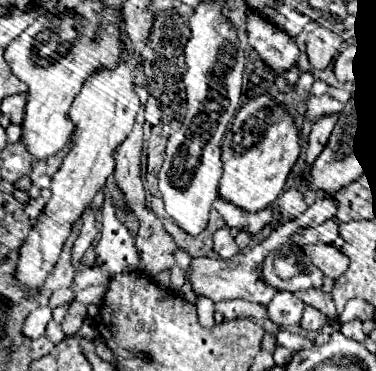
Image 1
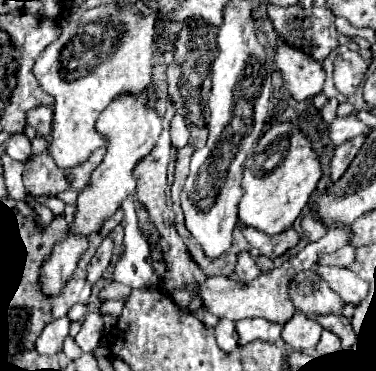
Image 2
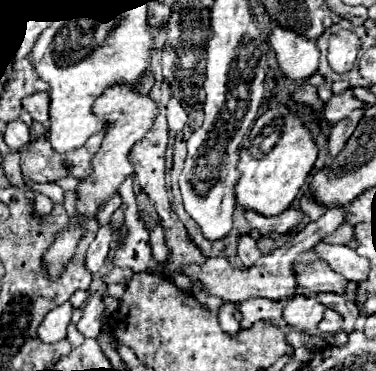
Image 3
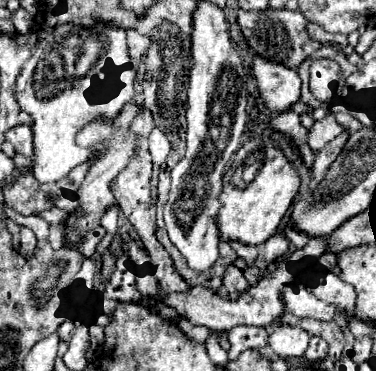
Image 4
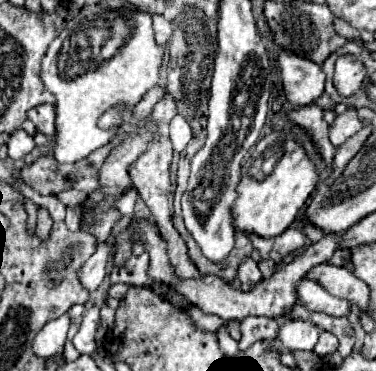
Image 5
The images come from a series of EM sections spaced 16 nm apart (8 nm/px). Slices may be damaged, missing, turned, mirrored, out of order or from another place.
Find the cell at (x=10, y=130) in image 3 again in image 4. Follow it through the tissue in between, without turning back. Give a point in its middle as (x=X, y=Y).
(x=1, y=165)

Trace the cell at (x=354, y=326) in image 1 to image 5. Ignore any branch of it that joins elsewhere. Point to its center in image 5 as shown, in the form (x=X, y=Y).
(x=373, y=342)

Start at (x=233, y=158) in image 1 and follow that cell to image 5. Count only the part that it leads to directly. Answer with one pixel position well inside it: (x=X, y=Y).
(x=276, y=179)

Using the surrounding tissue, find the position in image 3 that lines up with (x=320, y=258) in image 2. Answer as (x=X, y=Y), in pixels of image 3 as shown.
(x=320, y=236)

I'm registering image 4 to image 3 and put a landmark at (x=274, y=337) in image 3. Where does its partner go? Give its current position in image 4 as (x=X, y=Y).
(x=262, y=365)

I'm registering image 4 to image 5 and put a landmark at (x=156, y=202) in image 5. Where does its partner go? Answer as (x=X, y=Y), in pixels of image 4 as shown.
(x=139, y=216)

